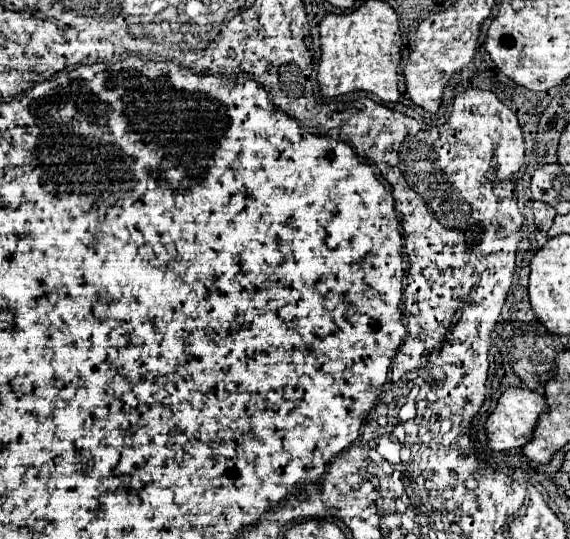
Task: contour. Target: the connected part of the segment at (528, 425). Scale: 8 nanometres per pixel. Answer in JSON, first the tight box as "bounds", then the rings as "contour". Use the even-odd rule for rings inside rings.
{"bounds":[485,388,547,450],"contour":[[[507,388],[499,402],[497,408],[489,414],[485,422],[485,432],[487,432],[487,444],[491,450],[509,450],[509,448],[521,448],[533,434],[533,428],[537,424],[539,414],[547,410],[547,402],[539,392],[533,392],[529,388]]]}

